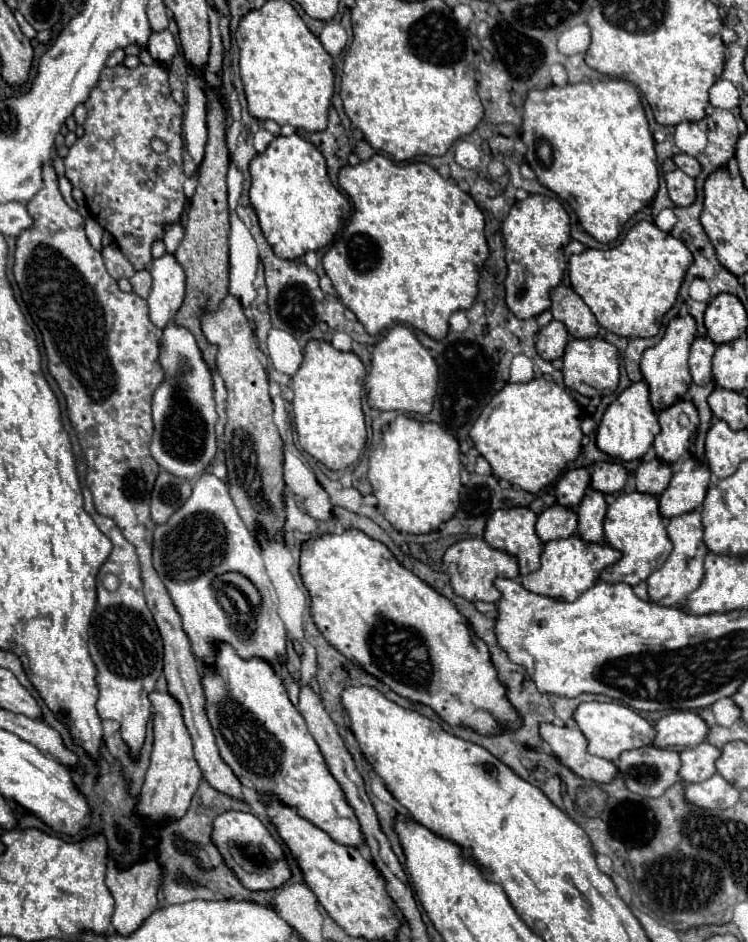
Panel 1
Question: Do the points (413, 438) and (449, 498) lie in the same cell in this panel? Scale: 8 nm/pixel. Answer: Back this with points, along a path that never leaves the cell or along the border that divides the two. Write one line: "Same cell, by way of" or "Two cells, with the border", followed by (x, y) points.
Same cell, by way of (431, 469)

